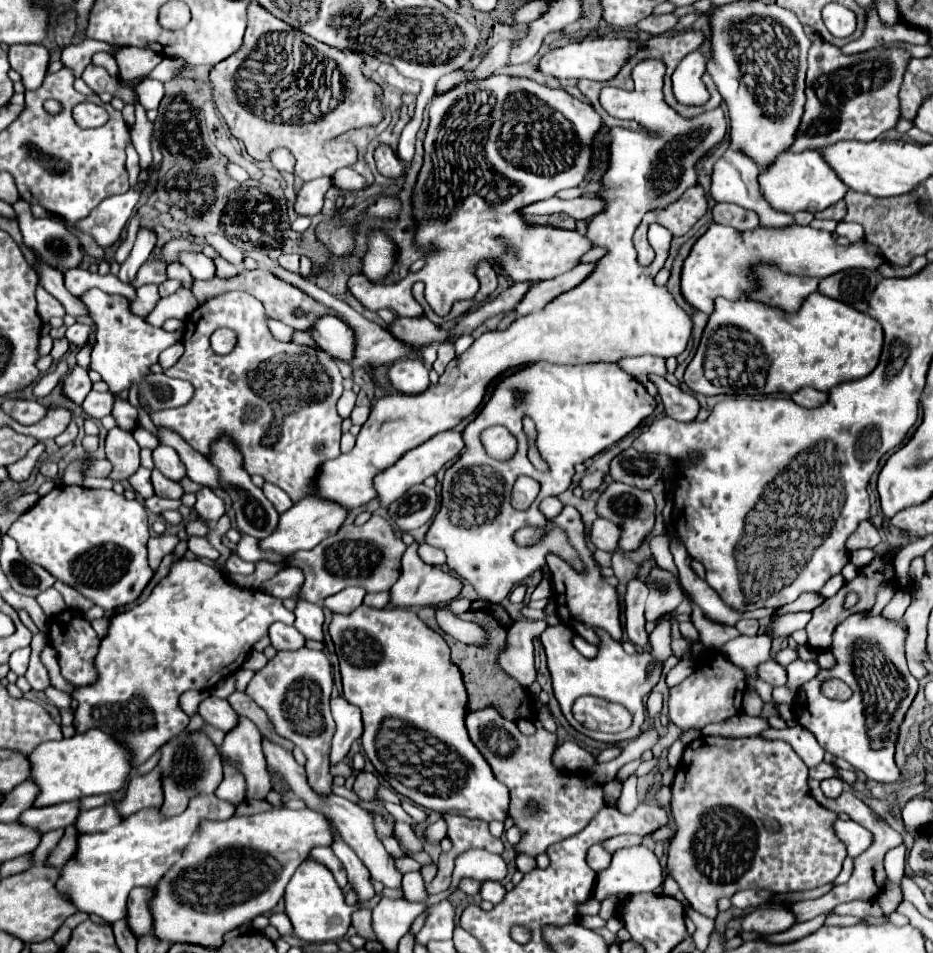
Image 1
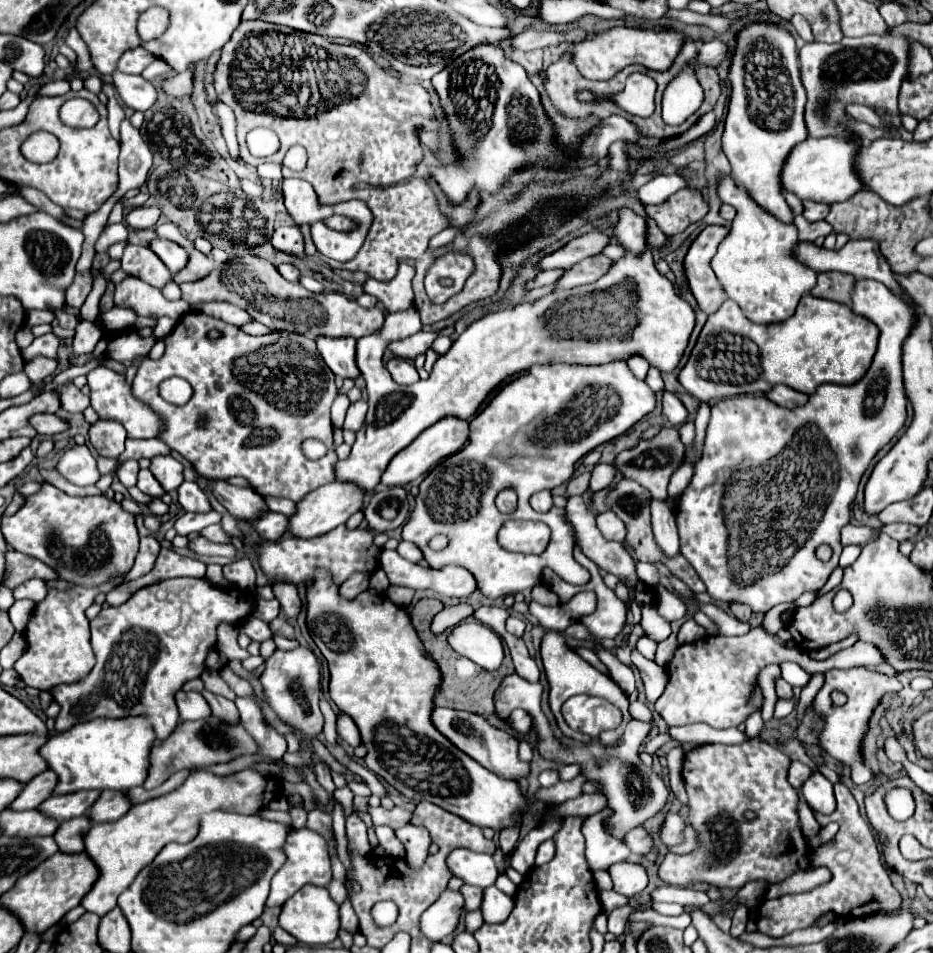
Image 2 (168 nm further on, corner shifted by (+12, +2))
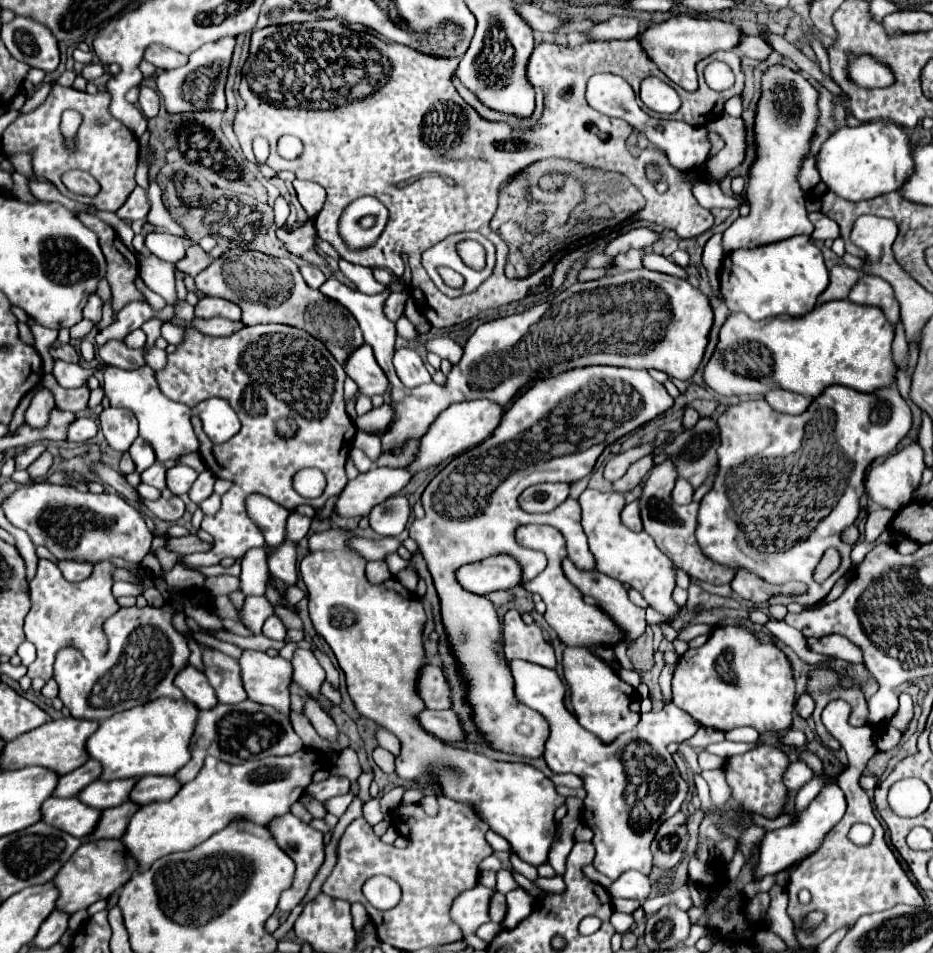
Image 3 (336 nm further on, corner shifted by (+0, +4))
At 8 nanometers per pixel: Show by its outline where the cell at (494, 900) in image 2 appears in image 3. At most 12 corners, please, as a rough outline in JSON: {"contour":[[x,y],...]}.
{"contour":[[518,888],[506,894],[502,928],[518,926],[534,898]]}

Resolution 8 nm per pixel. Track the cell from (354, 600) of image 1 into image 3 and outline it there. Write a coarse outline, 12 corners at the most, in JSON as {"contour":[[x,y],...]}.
{"contour":[[368,562],[366,578],[382,584],[390,578],[386,562]]}

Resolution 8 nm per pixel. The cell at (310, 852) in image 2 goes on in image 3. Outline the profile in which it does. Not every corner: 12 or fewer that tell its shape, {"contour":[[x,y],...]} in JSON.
{"contour":[[292,812],[270,822],[278,846],[296,862],[278,908],[300,904],[324,864],[324,834]]}

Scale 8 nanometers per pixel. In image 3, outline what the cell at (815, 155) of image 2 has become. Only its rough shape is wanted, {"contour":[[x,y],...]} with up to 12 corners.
{"contour":[[892,122],[838,128],[816,154],[830,192],[858,202],[912,170]]}

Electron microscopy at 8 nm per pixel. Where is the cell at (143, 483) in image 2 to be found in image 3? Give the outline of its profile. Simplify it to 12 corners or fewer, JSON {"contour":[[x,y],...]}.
{"contour":[[160,462],[144,470],[142,482],[158,490],[166,488],[166,468]]}

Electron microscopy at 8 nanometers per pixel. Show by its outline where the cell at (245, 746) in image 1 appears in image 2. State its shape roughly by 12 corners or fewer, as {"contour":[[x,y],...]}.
{"contour":[[202,690],[214,716],[234,724],[240,718],[234,702]]}

